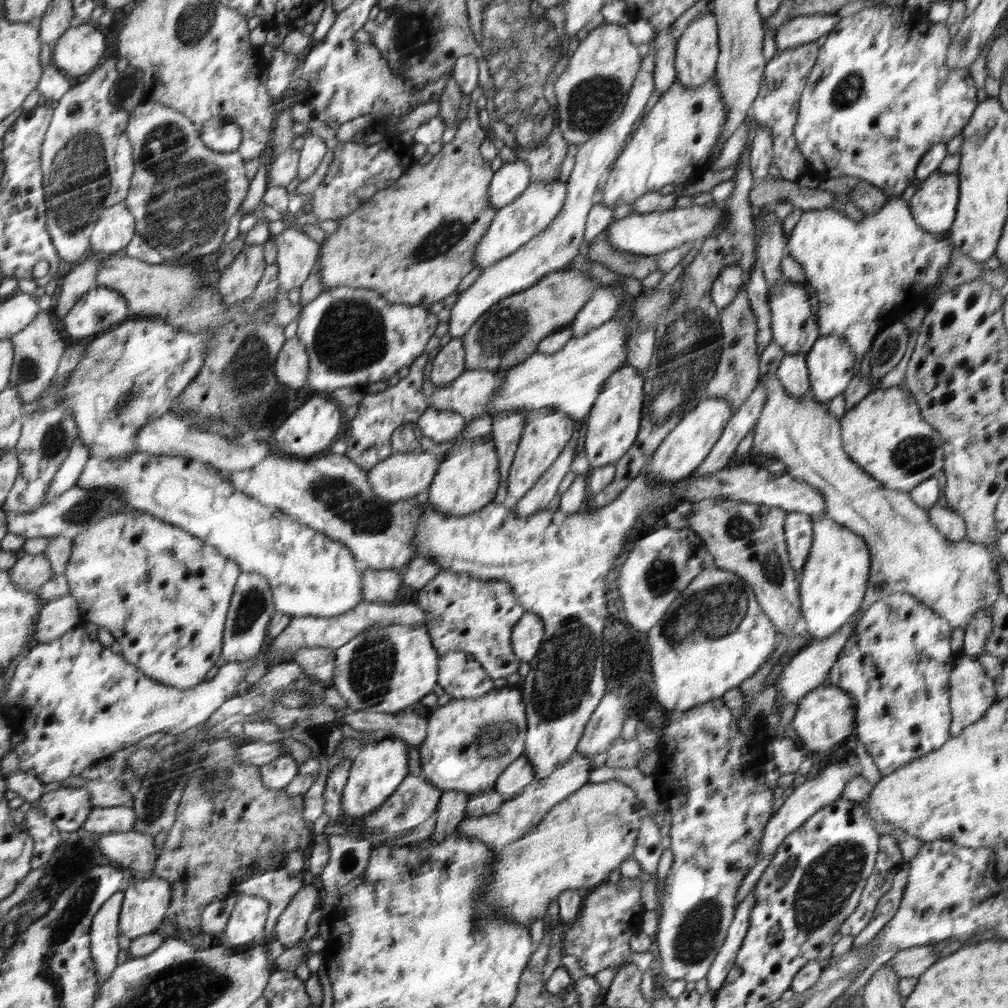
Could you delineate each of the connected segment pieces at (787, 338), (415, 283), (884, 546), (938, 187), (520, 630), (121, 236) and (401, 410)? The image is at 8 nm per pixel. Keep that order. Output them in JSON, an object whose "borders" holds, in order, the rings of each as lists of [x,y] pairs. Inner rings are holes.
{"borders":[[[[783,279],[769,287],[770,320],[772,340],[782,346],[784,354],[808,354],[812,345],[819,339],[816,317],[812,314],[808,288]]],[[[476,87],[469,94],[468,113],[462,119],[455,137],[445,144],[427,164],[416,162],[394,185],[380,191],[348,217],[340,219],[334,234],[326,236],[320,245],[316,269],[320,269],[325,290],[341,286],[367,288],[378,291],[382,298],[394,305],[432,307],[438,300],[450,296],[460,280],[477,266],[475,253],[478,244],[488,233],[497,215],[489,203],[489,185],[494,170],[491,161],[482,158],[480,145],[490,137],[488,131],[480,127],[476,102],[483,90]]],[[[767,373],[760,378],[760,382],[767,388],[767,397],[765,405],[760,413],[760,418],[756,421],[753,436],[753,446],[752,450],[758,454],[762,455],[772,455],[776,460],[781,460],[788,468],[789,475],[801,480],[802,482],[811,484],[816,487],[825,498],[825,515],[828,518],[834,520],[834,522],[843,524],[849,527],[854,534],[861,535],[865,542],[869,545],[870,550],[870,572],[868,572],[868,582],[866,584],[866,594],[864,594],[864,600],[860,603],[860,609],[856,612],[855,617],[858,614],[864,614],[868,607],[872,606],[874,602],[880,601],[882,598],[886,598],[890,595],[907,592],[908,594],[913,594],[920,602],[924,602],[926,606],[930,607],[936,614],[940,614],[942,618],[945,618],[950,626],[956,628],[966,628],[971,621],[971,618],[977,616],[977,612],[981,612],[983,608],[990,610],[990,617],[992,615],[992,610],[995,608],[995,602],[999,600],[999,594],[1001,594],[1001,586],[999,585],[999,579],[997,579],[992,570],[992,559],[990,551],[987,551],[986,546],[979,542],[970,542],[970,539],[962,539],[959,541],[951,541],[947,539],[945,535],[941,533],[932,523],[929,518],[928,510],[925,507],[918,506],[917,503],[913,501],[911,496],[908,496],[908,492],[890,492],[890,489],[884,490],[884,488],[878,488],[874,484],[874,480],[870,478],[865,470],[862,470],[858,463],[855,463],[850,456],[845,452],[844,443],[841,439],[841,421],[836,418],[833,414],[829,413],[826,403],[816,402],[813,399],[813,394],[809,391],[809,394],[804,398],[794,398],[790,396],[788,391],[784,389],[775,373]]],[[[936,170],[922,181],[909,204],[914,220],[922,229],[944,233],[950,232],[957,219],[960,198],[961,176],[958,172],[940,174],[939,170]]],[[[524,611],[515,623],[511,638],[513,654],[521,661],[529,663],[537,657],[544,640],[545,623],[532,612]]],[[[122,202],[105,211],[94,231],[94,251],[119,255],[125,253],[137,233],[137,218],[128,204]]],[[[428,353],[422,354],[422,358],[418,358],[418,362],[414,362],[414,366],[408,368],[410,374],[408,373],[407,376],[407,373],[404,373],[402,380],[400,379],[396,386],[386,387],[374,394],[366,393],[358,406],[356,416],[351,420],[351,434],[348,439],[345,439],[346,453],[344,456],[351,458],[358,463],[359,467],[367,471],[386,457],[391,456],[394,452],[390,440],[392,432],[402,424],[416,423],[420,415],[429,407],[425,394],[422,394],[422,382],[424,382],[422,370],[428,362]]]]}

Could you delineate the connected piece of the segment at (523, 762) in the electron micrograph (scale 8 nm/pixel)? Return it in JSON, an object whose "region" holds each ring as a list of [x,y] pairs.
{"region":[[[523,754],[497,778],[495,790],[500,792],[505,802],[510,801],[534,779],[535,772],[531,762],[526,758],[526,754]]]}

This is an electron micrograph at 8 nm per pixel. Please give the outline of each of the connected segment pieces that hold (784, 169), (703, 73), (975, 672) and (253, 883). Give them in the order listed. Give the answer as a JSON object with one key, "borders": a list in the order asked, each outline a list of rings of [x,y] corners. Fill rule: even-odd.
{"borders":[[[[815,42],[806,45],[798,45],[777,51],[774,58],[766,64],[766,72],[763,74],[763,81],[760,84],[758,96],[752,102],[753,119],[761,126],[767,126],[771,130],[772,137],[772,162],[780,171],[782,179],[797,181],[809,168],[807,158],[800,152],[796,140],[792,136],[792,129],[795,125],[798,112],[798,101],[807,83],[807,76],[810,74],[816,62],[820,46]]],[[[710,11],[700,13],[690,22],[685,32],[677,40],[676,67],[677,80],[682,86],[697,87],[709,82],[716,73],[716,58],[720,56],[718,42],[719,26]]],[[[960,655],[950,672],[950,700],[953,710],[952,736],[976,723],[996,701],[994,679],[988,678],[976,658]]],[[[283,865],[280,868],[254,872],[238,883],[236,894],[261,896],[270,902],[269,920],[266,921],[265,928],[266,937],[269,939],[278,917],[303,885],[303,876],[290,874]]]]}

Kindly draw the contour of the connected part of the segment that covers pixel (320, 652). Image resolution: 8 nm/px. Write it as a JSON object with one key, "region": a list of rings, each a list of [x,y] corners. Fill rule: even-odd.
{"region":[[[323,647],[302,648],[290,652],[292,662],[302,666],[304,674],[314,677],[314,681],[330,683],[333,681],[335,650]]]}

